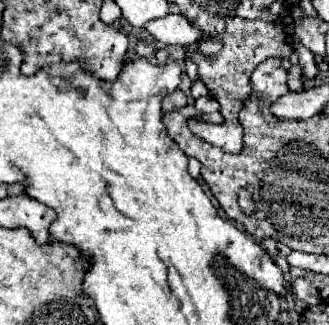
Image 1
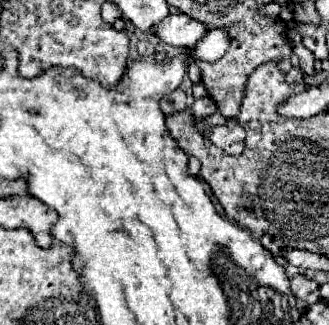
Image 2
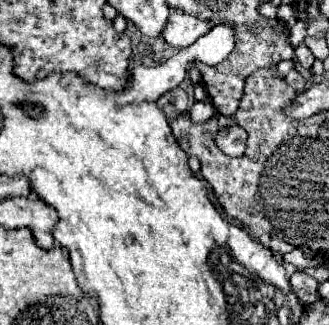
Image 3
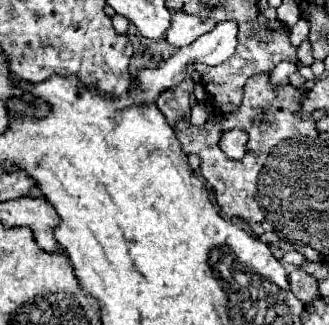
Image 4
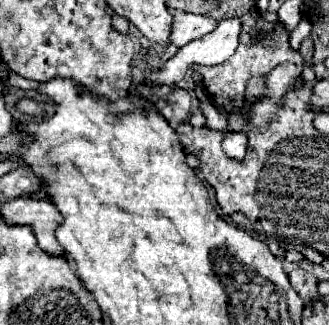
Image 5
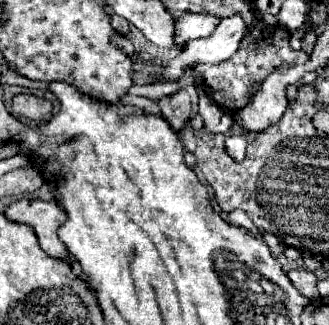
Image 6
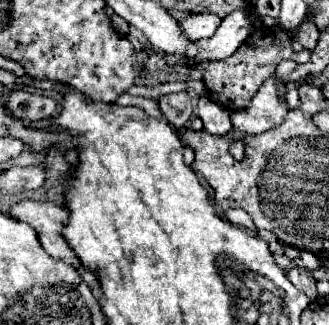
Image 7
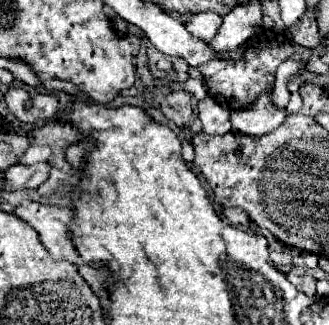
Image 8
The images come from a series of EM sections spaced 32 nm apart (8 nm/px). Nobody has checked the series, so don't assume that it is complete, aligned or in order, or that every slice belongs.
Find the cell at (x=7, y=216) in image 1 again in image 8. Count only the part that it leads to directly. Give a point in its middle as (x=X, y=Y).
(x=53, y=224)

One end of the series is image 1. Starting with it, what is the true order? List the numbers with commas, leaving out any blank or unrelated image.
1, 2, 3, 4, 5, 6, 7, 8

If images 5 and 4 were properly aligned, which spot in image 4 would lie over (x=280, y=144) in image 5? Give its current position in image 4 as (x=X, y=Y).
(x=280, y=144)

